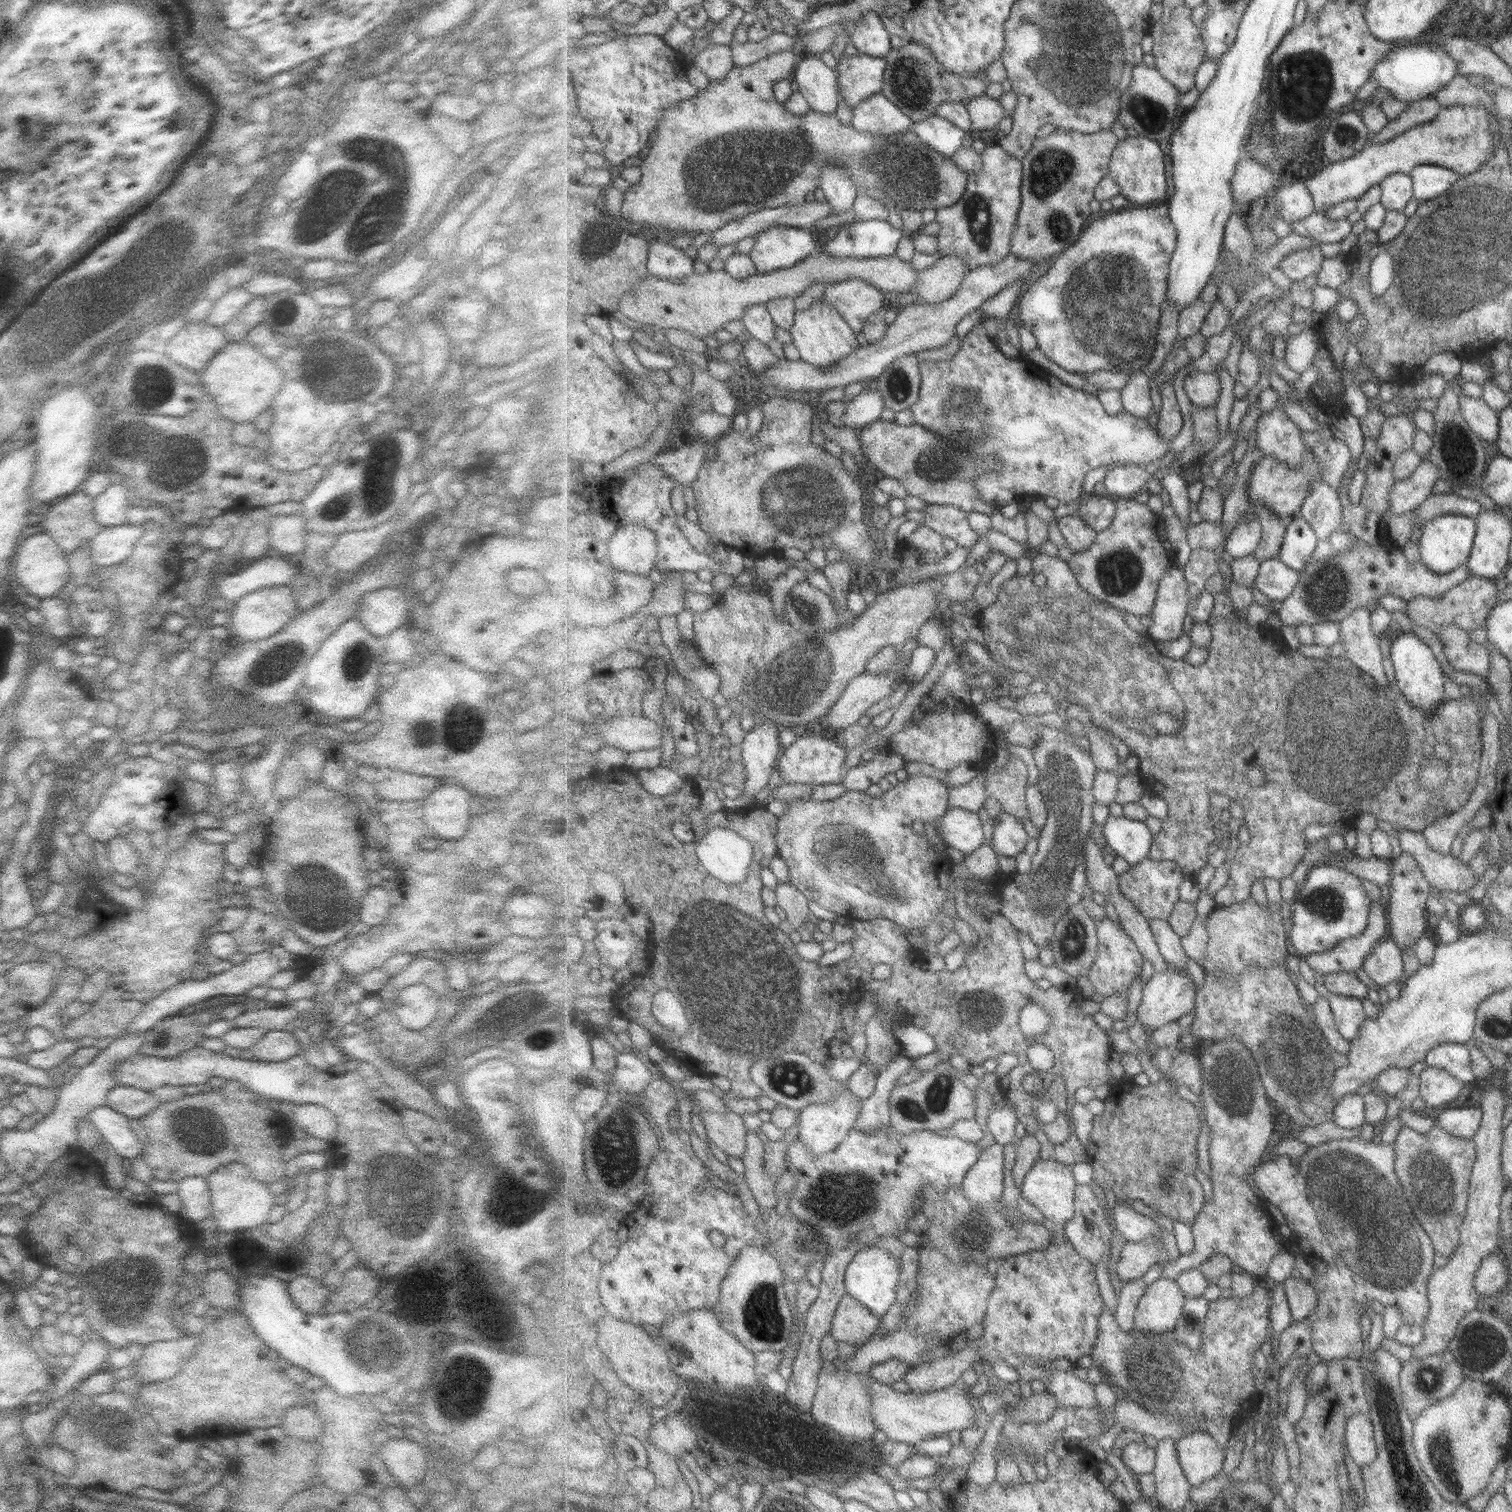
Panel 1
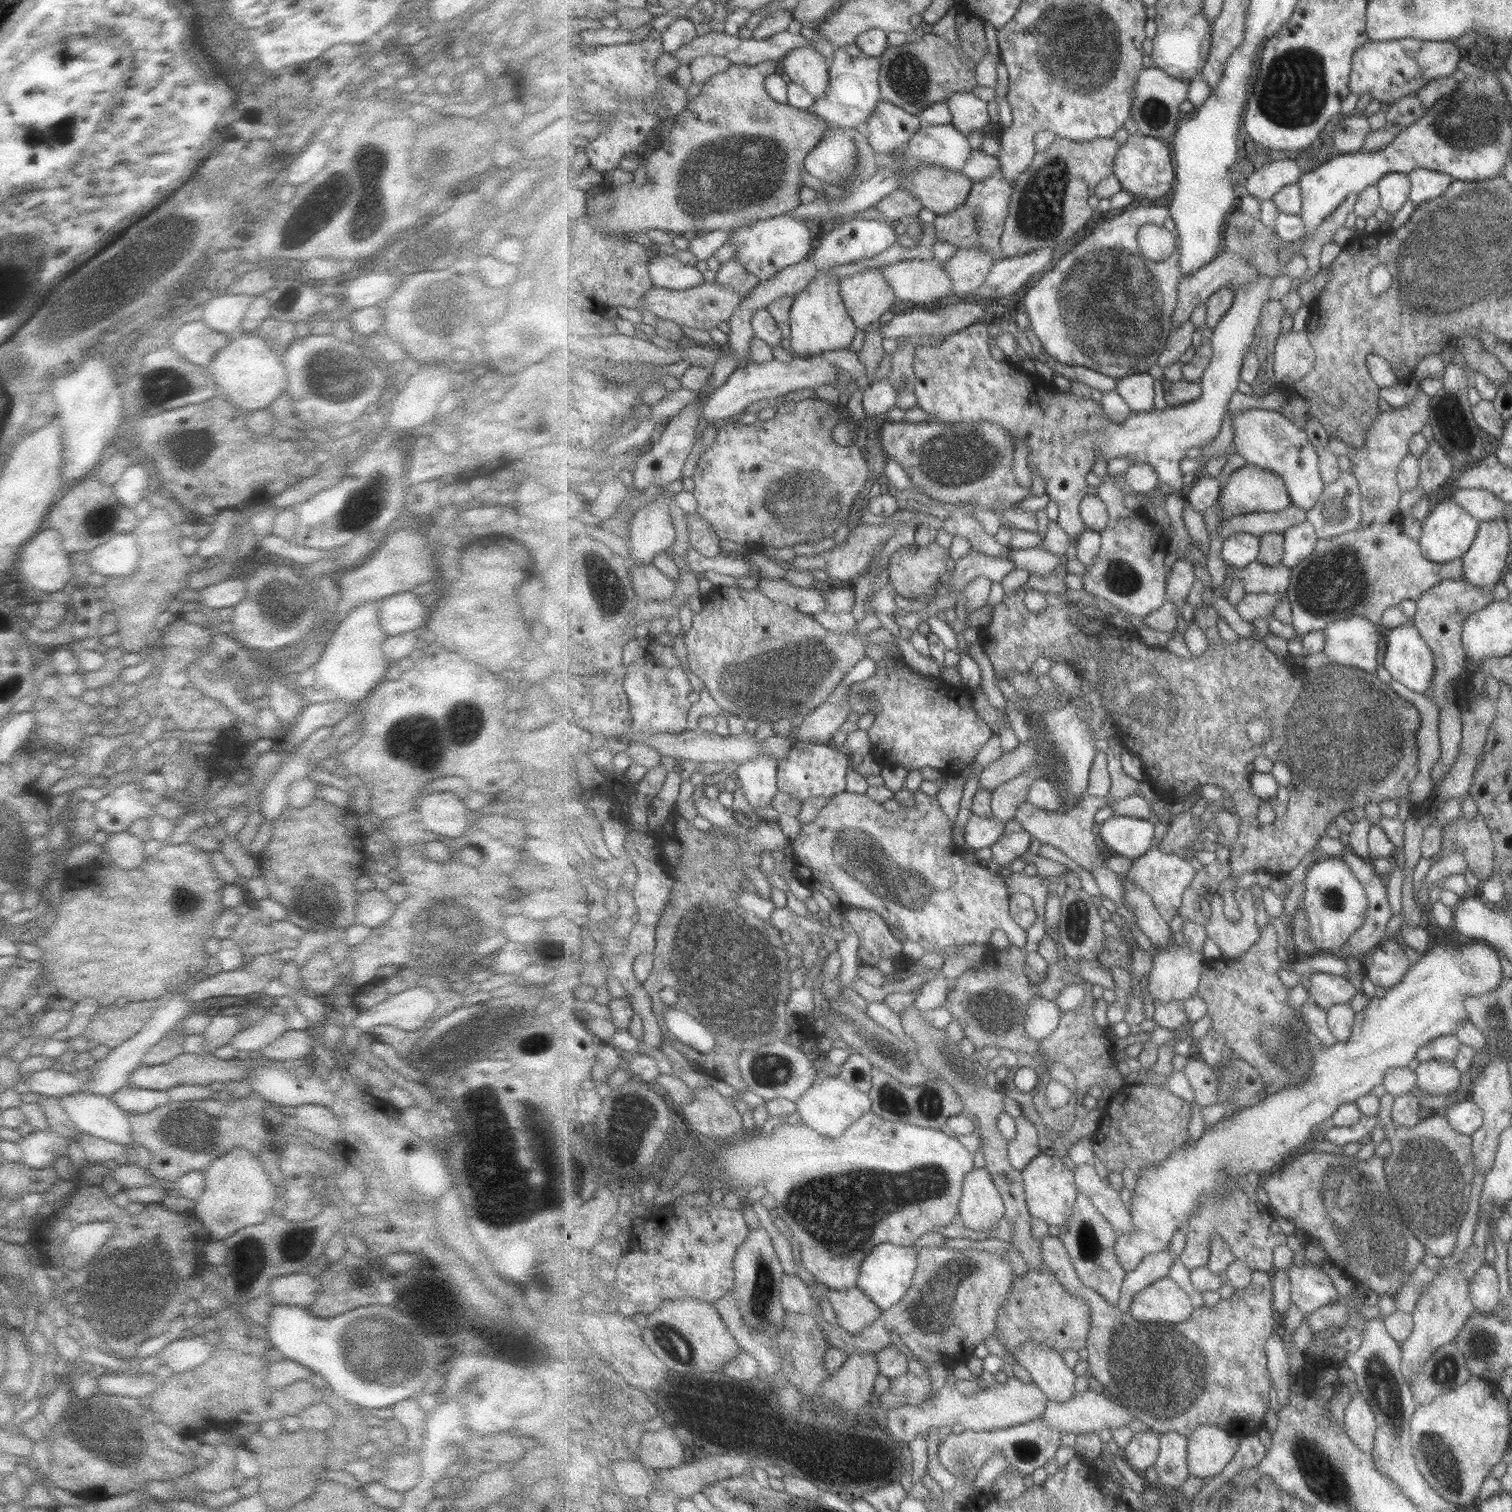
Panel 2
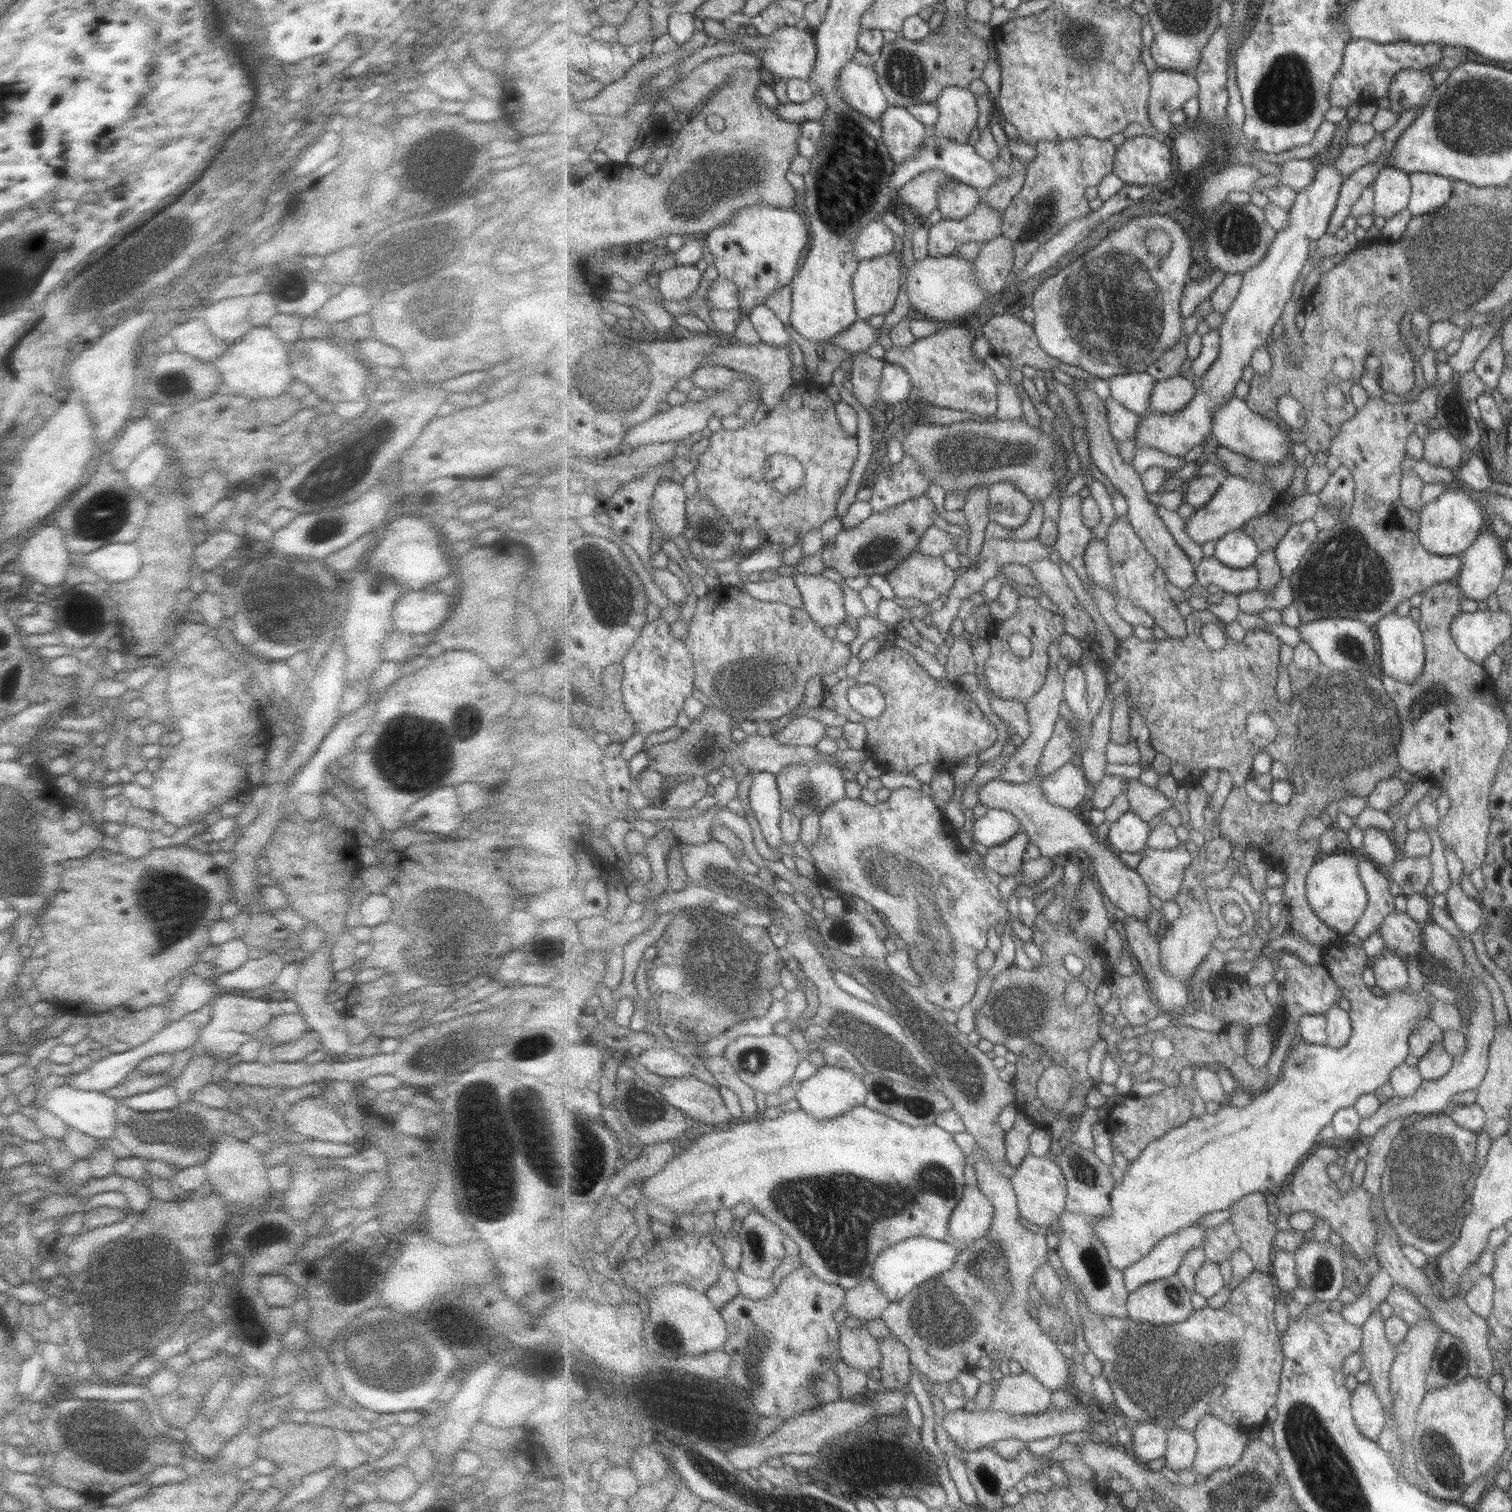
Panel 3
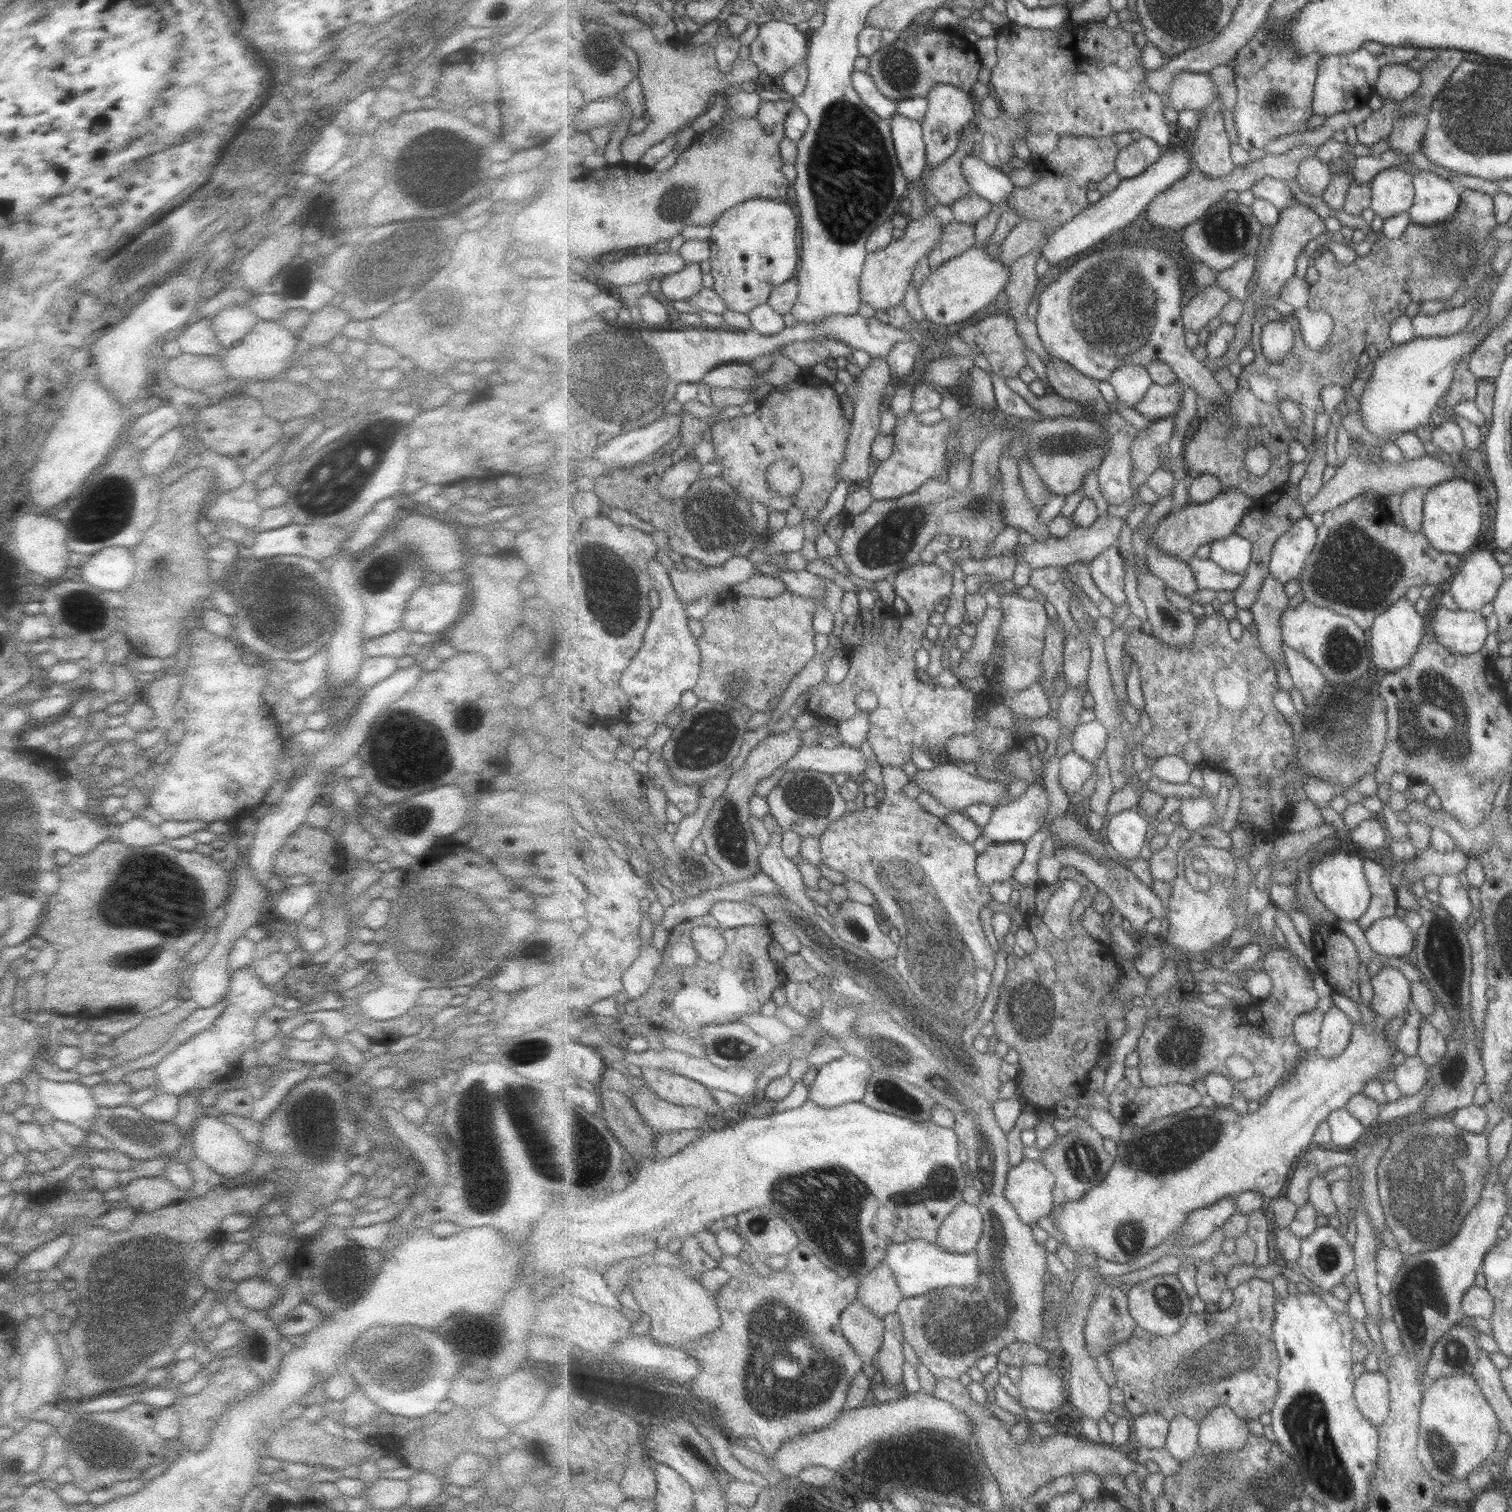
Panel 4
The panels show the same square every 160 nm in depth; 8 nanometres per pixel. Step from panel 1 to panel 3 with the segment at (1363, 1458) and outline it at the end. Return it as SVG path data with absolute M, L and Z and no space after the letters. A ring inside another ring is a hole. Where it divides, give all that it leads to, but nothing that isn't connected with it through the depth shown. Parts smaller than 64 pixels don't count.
M1369 1380L1357 1384L1352 1394L1352 1408L1355 1422L1363 1436L1378 1441L1386 1426L1386 1412Z

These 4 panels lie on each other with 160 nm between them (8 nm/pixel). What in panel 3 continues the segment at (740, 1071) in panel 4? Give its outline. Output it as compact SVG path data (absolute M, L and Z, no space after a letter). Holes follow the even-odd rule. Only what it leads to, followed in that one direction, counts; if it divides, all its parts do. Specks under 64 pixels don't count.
M649 1047L641 1051L639 1055L636 1055L635 1060L646 1070L663 1076L666 1080L692 1076L691 1062L683 1055L674 1051L673 1047L672 1049Z

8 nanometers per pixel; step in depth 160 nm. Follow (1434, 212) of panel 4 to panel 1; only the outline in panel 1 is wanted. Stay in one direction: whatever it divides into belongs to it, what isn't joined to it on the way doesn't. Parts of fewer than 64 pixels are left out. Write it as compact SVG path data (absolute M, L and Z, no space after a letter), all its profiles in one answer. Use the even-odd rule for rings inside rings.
M1431 165L1415 167L1410 176L1413 178L1414 198L1421 202L1445 195L1461 178L1451 169Z

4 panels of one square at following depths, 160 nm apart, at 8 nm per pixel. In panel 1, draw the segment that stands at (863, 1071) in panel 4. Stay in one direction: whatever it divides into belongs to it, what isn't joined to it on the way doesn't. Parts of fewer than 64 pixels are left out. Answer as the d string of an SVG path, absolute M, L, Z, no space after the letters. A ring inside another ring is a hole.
M841 1095L825 1105L811 1105L799 1112L798 1138L805 1143L805 1147L817 1155L827 1155L834 1152L844 1142L847 1135L855 1128L863 1101L855 1096Z

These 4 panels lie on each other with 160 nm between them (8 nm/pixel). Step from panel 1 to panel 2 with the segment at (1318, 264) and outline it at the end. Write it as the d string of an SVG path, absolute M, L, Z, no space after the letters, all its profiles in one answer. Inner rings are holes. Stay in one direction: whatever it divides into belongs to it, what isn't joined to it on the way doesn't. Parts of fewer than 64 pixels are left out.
M1236 209L1236 212L1230 213L1223 230L1223 250L1247 258L1247 262L1249 262L1251 266L1255 266L1264 276L1275 278L1275 276L1288 275L1292 276L1294 279L1302 279L1309 271L1307 259L1297 255L1287 266L1281 266L1277 259L1276 250L1278 234L1275 232L1274 228L1265 226L1259 219L1260 218L1253 218L1247 212L1239 211L1239 209Z

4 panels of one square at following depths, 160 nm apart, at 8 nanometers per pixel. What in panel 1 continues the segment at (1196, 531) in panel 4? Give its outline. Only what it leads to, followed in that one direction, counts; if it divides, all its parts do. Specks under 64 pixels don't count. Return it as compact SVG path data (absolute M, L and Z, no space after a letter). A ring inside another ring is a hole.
M1311 450L1298 464L1298 467L1292 467L1275 457L1263 456L1252 470L1250 478L1250 495L1252 496L1253 506L1265 505L1275 514L1286 520L1298 516L1306 498L1312 492L1312 486L1321 481L1324 475L1324 466L1318 461L1318 456Z

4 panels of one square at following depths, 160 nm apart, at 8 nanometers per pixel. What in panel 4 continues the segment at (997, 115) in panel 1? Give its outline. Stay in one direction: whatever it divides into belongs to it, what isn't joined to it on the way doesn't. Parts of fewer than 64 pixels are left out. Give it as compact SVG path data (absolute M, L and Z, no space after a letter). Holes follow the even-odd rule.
M937 84L926 97L929 110L921 121L924 140L926 142L927 168L921 176L920 184L925 186L925 178L929 170L939 168L959 149L963 128L975 119L975 104L970 93L950 84Z

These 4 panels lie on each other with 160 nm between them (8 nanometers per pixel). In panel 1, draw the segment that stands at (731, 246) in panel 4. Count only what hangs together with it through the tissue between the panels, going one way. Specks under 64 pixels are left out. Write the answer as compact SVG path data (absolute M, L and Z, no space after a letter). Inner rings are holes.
M773 226L755 237L749 256L759 273L772 273L802 263L814 255L817 244L809 230L797 227Z

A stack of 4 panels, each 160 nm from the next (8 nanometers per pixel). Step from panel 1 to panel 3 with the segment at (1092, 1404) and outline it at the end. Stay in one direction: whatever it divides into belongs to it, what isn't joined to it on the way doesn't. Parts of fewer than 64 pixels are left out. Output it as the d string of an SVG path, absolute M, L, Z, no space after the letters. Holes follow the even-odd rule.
M974 1147L975 1154L973 1158L975 1161L972 1162L975 1169L975 1176L977 1176L977 1185L979 1188L986 1194L986 1197L989 1198L989 1202L993 1204L995 1208L995 1217L993 1218L993 1223L990 1228L990 1231L987 1233L987 1236L977 1239L970 1246L962 1251L958 1252L958 1255L955 1257L955 1262L953 1266L945 1272L942 1272L939 1276L936 1276L934 1279L929 1279L927 1282L920 1284L917 1288L914 1288L907 1296L903 1297L899 1302L891 1303L881 1315L881 1320L888 1327L888 1330L896 1336L909 1350L910 1360L916 1368L925 1375L932 1383L944 1383L955 1381L955 1378L959 1376L959 1372L973 1371L977 1366L980 1358L983 1358L985 1355L989 1356L991 1352L998 1352L1003 1355L1003 1358L1007 1361L1015 1361L1020 1364L1023 1371L1027 1371L1029 1374L1032 1374L1047 1390L1051 1392L1066 1390L1067 1383L1069 1382L1069 1376L1071 1376L1071 1367L1072 1364L1069 1362L1063 1354L1061 1354L1061 1348L1058 1343L1054 1340L1051 1340L1050 1336L1047 1336L1047 1333L1041 1328L1041 1325L1038 1323L1038 1320L1035 1320L1030 1315L1030 1308L1032 1307L1031 1302L1035 1297L1033 1284L1034 1274L1037 1272L1047 1261L1047 1252L1049 1252L1049 1246L1047 1246L1047 1236L1045 1234L1039 1234L1031 1231L1031 1228L1023 1227L1019 1224L1019 1217L1022 1217L1019 1213L1018 1208L1018 1198L1011 1184L1011 1178L1005 1178L989 1160L989 1153L983 1151L981 1147Z

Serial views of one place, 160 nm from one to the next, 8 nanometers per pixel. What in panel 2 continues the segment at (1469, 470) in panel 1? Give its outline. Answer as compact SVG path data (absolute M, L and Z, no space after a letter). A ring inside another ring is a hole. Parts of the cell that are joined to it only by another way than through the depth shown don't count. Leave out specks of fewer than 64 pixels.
M1451 363L1445 366L1443 388L1432 400L1432 411L1430 412L1430 424L1435 418L1435 436L1439 444L1450 453L1451 462L1455 472L1460 472L1469 464L1473 465L1487 456L1487 448L1483 448L1483 440L1487 440L1487 432L1475 424L1474 416L1471 414L1471 386L1472 379L1470 368Z

